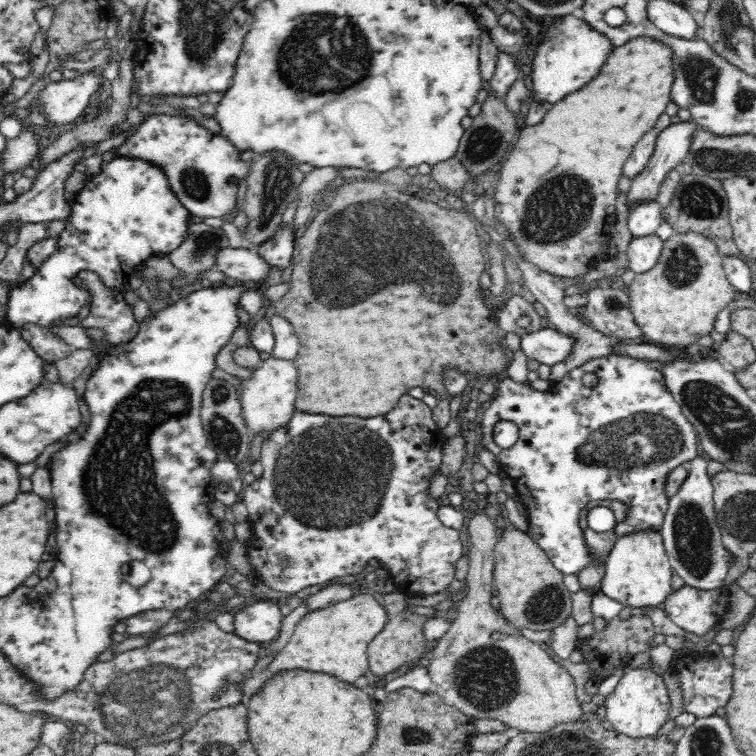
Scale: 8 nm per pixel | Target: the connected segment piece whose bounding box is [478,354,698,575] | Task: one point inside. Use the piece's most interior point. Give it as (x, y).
(618, 441)

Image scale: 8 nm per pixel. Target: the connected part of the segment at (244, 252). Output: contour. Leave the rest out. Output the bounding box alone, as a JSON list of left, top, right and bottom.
[213,246,271,284]

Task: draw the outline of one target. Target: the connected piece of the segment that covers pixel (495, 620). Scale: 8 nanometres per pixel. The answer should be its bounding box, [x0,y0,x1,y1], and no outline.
[426,509,584,733]

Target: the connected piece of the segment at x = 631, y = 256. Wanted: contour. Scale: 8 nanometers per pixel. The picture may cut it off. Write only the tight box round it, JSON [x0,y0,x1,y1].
[626,234,663,273]

